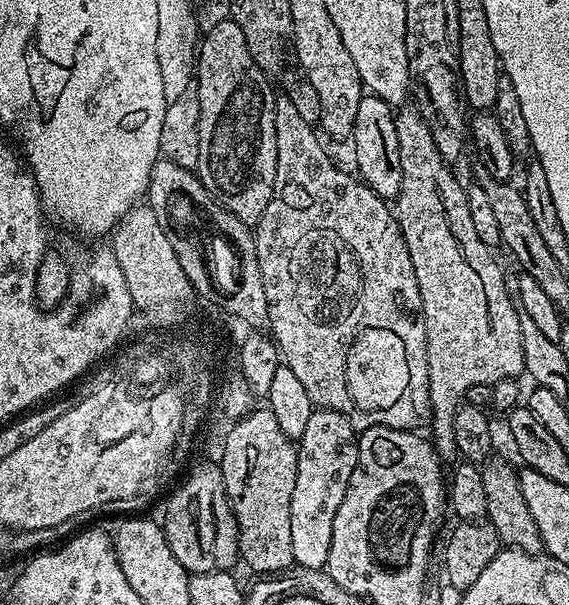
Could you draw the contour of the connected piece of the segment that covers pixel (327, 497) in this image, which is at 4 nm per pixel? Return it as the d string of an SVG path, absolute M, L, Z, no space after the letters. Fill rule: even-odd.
M321 407L313 410L306 433L298 441L294 497L290 497L290 549L295 566L306 569L327 568L330 537L334 537L334 516L346 497L350 477L358 465L358 432L342 417Z

